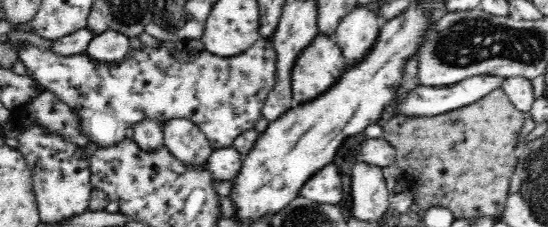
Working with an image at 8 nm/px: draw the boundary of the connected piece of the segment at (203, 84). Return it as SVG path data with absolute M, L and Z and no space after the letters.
M261 38L242 54L227 58L209 53L201 39L167 39L154 47L142 45L130 49L117 65L93 60L86 52L60 56L50 51L40 52L28 43L17 45L20 49L19 59L27 66L27 74L72 109L76 114L80 133L98 149L121 144L123 140L131 137L133 126L141 124L143 120L154 120L163 126L173 118L187 118L195 123L213 150L231 147L237 136L241 136L247 130L254 130L255 124L262 118L261 107L276 81L275 51L270 40Z

